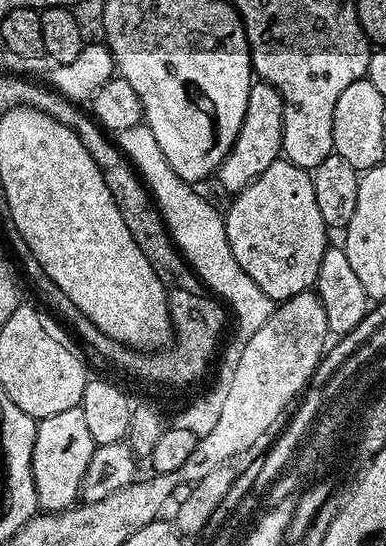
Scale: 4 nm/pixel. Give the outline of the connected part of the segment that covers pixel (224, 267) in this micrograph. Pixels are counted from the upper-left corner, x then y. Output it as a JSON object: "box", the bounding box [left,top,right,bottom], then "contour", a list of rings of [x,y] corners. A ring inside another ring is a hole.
{"box":[118,126,274,335],"contour":[[[131,126],[119,131],[118,138],[120,150],[143,179],[149,194],[155,198],[168,233],[172,235],[172,241],[176,243],[177,250],[184,255],[192,271],[217,299],[226,303],[231,317],[232,314],[236,317],[236,326],[241,330],[241,335],[258,332],[258,328],[262,328],[262,324],[266,324],[266,320],[272,315],[274,303],[270,296],[266,296],[266,292],[262,292],[262,288],[258,288],[258,284],[254,284],[254,280],[250,280],[250,276],[246,276],[242,264],[234,260],[234,252],[226,236],[224,214],[216,211],[196,191],[199,189],[184,182],[178,172],[170,168],[166,156],[162,156],[162,148],[158,148],[158,140],[154,140],[154,132],[150,132],[148,126]]]}

